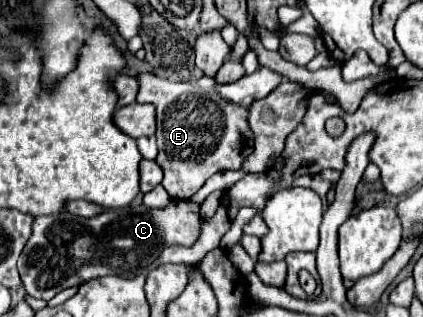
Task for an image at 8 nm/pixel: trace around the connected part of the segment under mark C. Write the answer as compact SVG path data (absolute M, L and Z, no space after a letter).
M171 201L165 209L145 209L137 205L103 211L91 219L75 217L67 211L37 217L33 235L17 261L17 269L27 295L49 301L65 287L77 287L95 277L137 277L155 261L165 245L193 245L199 235L199 221L199 205L189 201Z

